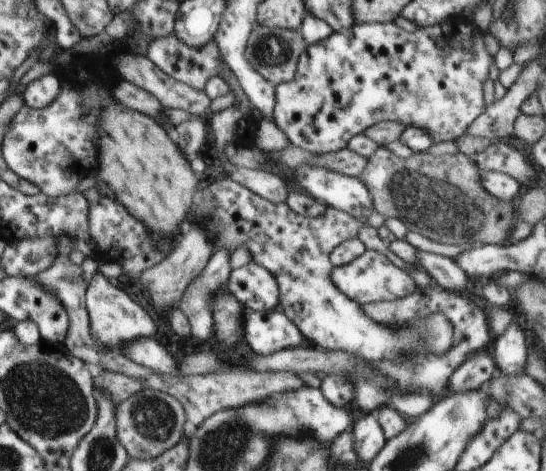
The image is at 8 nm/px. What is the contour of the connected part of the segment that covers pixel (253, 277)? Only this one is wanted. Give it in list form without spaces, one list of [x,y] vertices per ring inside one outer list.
[[[253,261],[230,272],[227,291],[245,309],[256,312],[279,309],[280,291],[275,276]]]

